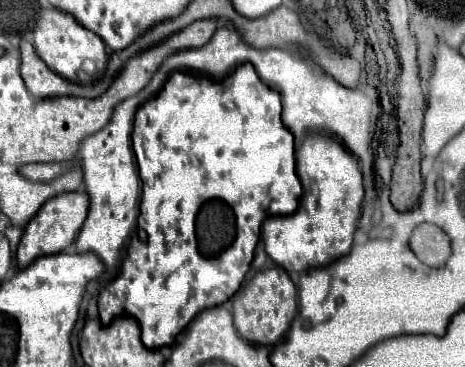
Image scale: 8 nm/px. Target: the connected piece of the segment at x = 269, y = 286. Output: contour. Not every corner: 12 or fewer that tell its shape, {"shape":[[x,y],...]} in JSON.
{"shape":[[283,267],[259,271],[233,295],[243,339],[275,345],[297,315]]}

